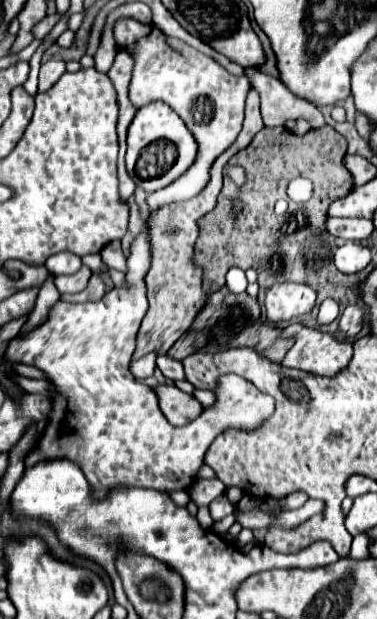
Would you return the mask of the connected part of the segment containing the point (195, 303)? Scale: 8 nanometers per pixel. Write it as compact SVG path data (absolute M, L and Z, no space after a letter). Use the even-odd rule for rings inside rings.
M255 89L249 91L247 95L247 107L245 107L245 121L243 121L243 131L235 139L235 143L223 151L215 163L211 165L211 179L205 185L205 189L187 201L173 203L173 205L163 205L155 213L149 215L149 245L151 245L151 267L145 275L145 287L147 287L147 299L149 299L149 311L141 323L141 329L137 333L137 349L133 353L133 359L139 359L151 351L157 353L167 353L167 349L193 325L197 313L203 309L207 295L201 287L203 283L203 269L193 263L193 253L195 253L195 241L199 237L199 227L197 221L205 217L211 209L217 205L217 195L223 185L223 167L229 161L233 153L239 149L247 147L253 137L263 129L261 113L259 113L259 93Z

